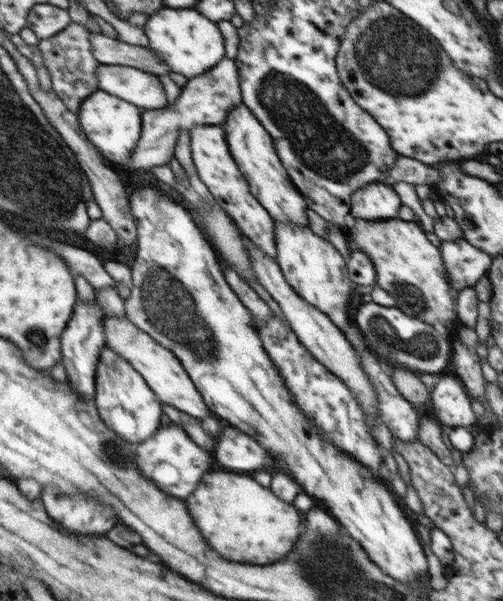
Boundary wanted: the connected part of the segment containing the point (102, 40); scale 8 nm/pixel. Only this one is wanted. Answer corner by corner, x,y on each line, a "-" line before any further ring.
91,33
90,43
100,64
130,66
157,76
170,72
167,64
147,47
127,44
97,33

